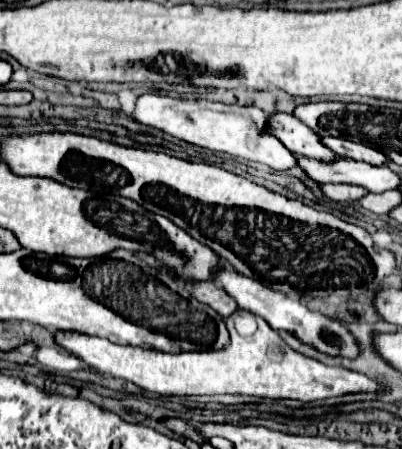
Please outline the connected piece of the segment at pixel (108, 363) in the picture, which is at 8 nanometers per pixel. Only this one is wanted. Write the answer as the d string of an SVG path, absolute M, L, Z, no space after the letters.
M234 311L226 317L230 333L230 345L220 351L188 351L188 353L164 353L158 349L144 349L132 345L116 345L108 339L84 335L78 331L56 331L54 341L74 357L82 359L94 371L130 381L140 389L158 395L216 395L216 393L240 393L258 395L270 399L300 399L316 401L356 391L378 391L380 385L362 373L328 367L316 359L310 359L294 351L264 319L250 311Z

